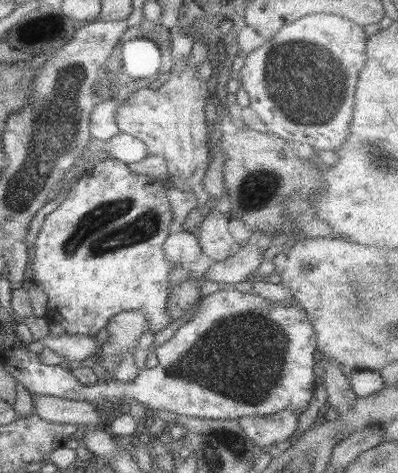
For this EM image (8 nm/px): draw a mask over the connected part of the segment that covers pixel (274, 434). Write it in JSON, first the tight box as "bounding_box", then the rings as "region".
{"bounding_box":[236,409,298,449],"region":[[[282,409],[270,415],[246,415],[236,420],[259,449],[260,446],[288,440],[298,428],[298,417],[296,411]]]}

